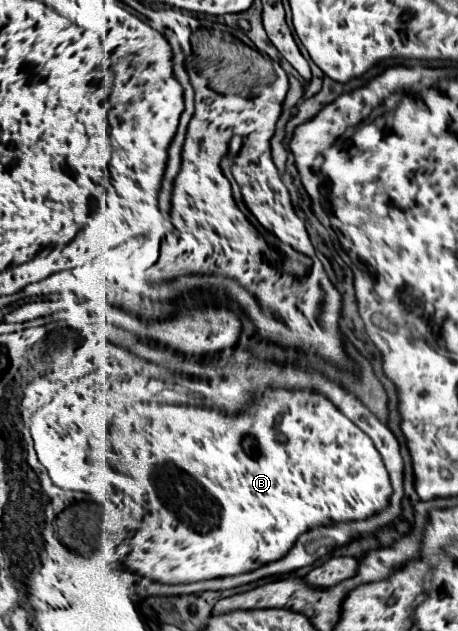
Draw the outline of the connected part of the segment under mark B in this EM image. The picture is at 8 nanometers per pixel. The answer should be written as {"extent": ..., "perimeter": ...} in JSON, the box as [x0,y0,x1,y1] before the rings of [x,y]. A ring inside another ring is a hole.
{"extent":[32,386,392,584],"perimeter":[[[74,386],[74,392],[72,392],[72,388],[66,388],[52,404],[48,404],[40,412],[36,412],[36,416],[32,418],[32,438],[34,438],[34,444],[36,444],[38,460],[46,466],[52,482],[60,488],[74,490],[74,492],[84,492],[84,494],[90,494],[92,498],[98,492],[98,488],[102,488],[104,522],[114,522],[116,538],[120,538],[120,544],[130,546],[130,550],[126,552],[122,564],[130,572],[134,572],[138,576],[144,576],[152,582],[190,584],[190,582],[202,582],[202,580],[210,580],[210,578],[226,578],[226,576],[246,574],[246,572],[252,572],[260,566],[266,566],[270,562],[276,562],[276,560],[284,558],[290,552],[290,548],[296,544],[300,534],[304,534],[312,528],[366,520],[374,514],[384,512],[390,506],[390,498],[392,498],[390,476],[388,476],[388,470],[382,462],[382,456],[374,448],[372,440],[352,420],[348,420],[328,398],[324,398],[318,392],[266,390],[262,394],[262,398],[258,398],[242,416],[232,416],[232,418],[224,416],[220,412],[214,412],[214,410],[202,410],[202,408],[194,408],[194,406],[170,406],[170,404],[144,404],[144,406],[138,406],[138,408],[130,410],[130,414],[126,418],[114,420],[114,426],[112,426],[112,432],[110,432],[114,454],[108,456],[110,466],[108,466],[108,482],[106,484],[104,484],[104,480],[98,480],[98,476],[90,472],[88,458],[90,458],[90,454],[92,456],[102,454],[100,444],[110,444],[106,434],[108,434],[108,426],[110,426],[114,416],[108,412],[102,418],[96,418],[96,422],[88,424],[88,426],[82,426],[82,422],[78,424],[78,418],[82,418],[82,386]],[[278,436],[284,436],[286,440],[280,442]]]}

